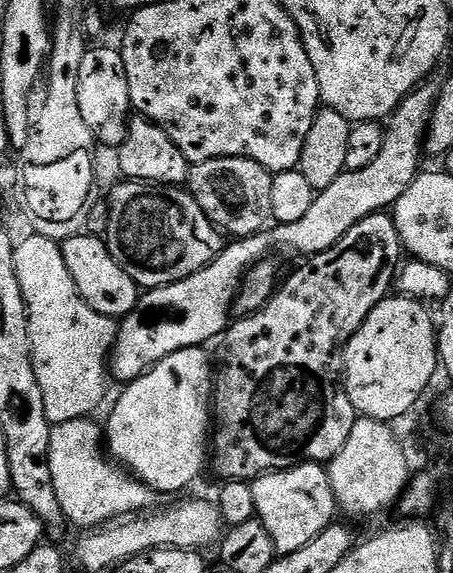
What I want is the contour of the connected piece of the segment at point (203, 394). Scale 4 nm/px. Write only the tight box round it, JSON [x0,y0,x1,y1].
[107,346,215,495]

